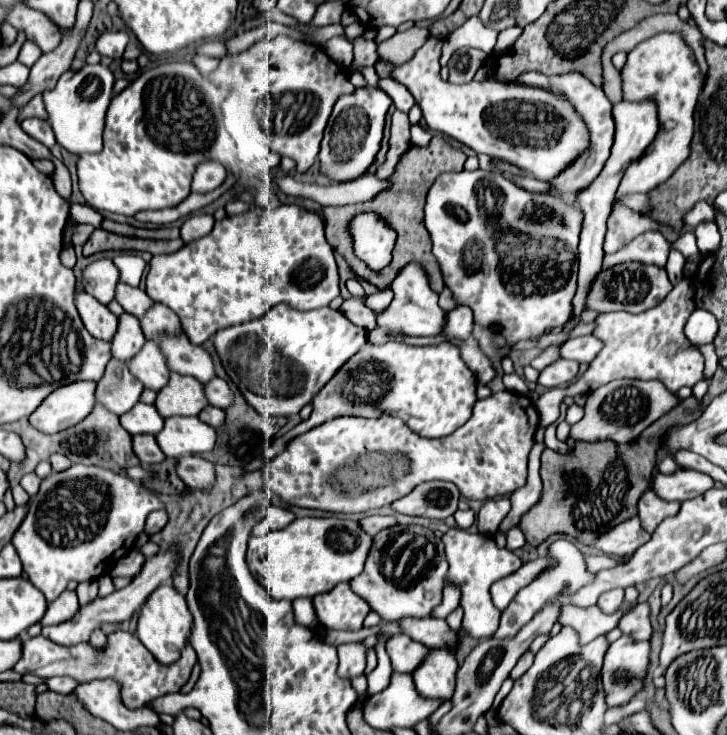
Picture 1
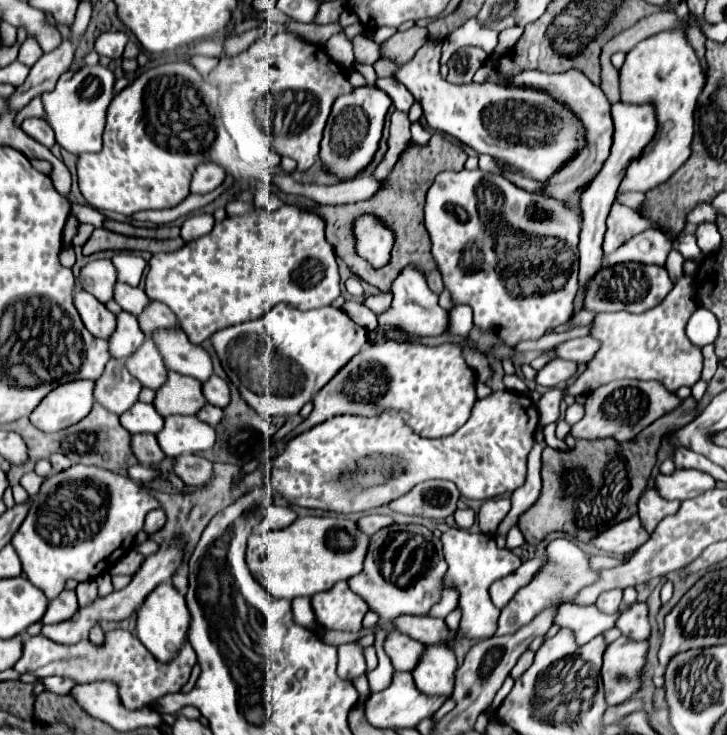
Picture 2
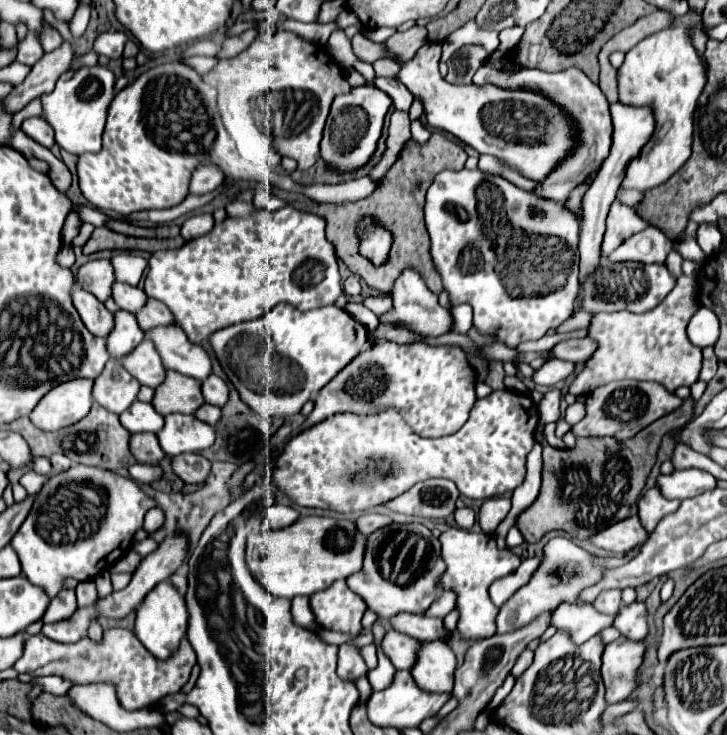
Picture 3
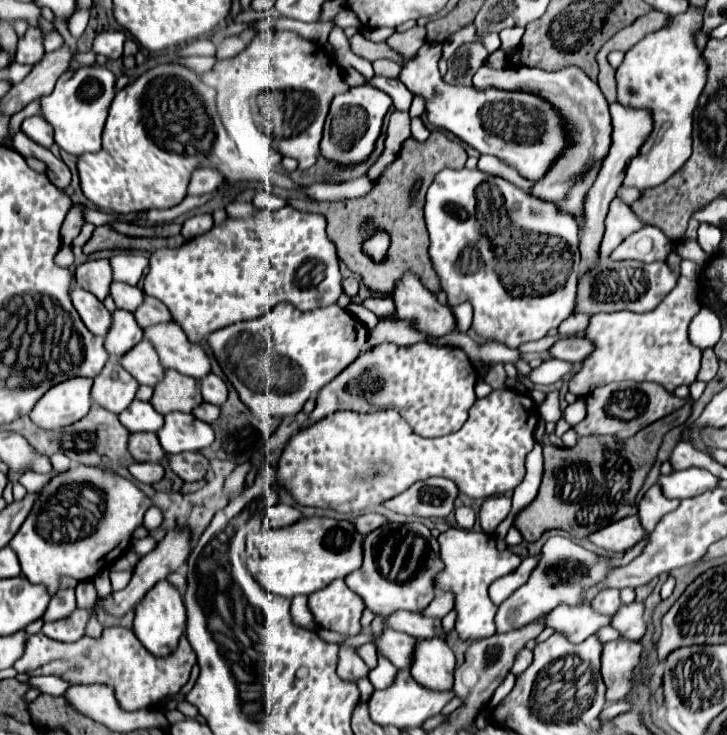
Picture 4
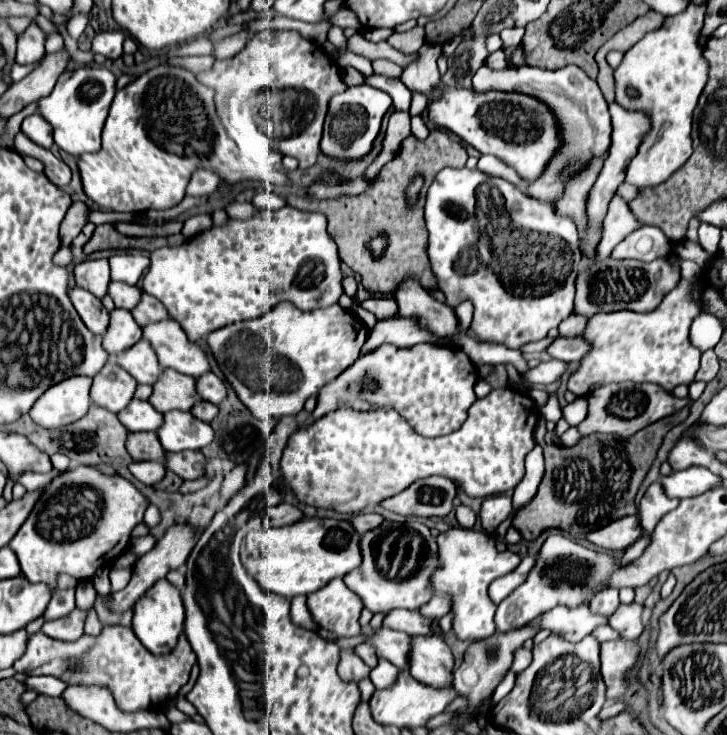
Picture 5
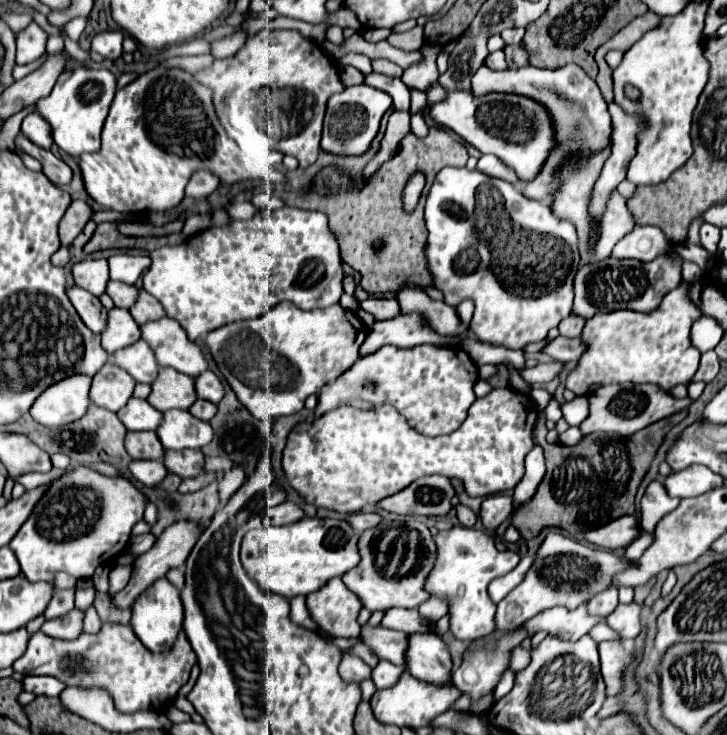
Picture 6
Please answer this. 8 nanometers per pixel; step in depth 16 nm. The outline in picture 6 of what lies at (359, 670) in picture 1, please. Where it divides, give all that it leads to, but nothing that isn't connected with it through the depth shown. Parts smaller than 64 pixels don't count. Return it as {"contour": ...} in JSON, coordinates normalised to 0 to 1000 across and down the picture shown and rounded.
{"contour":[[[470,887],[470,901],[468,901],[468,920],[473,928],[490,928],[495,931],[498,925],[506,925],[512,920],[512,909],[498,901],[495,895],[484,893],[481,887]]]}

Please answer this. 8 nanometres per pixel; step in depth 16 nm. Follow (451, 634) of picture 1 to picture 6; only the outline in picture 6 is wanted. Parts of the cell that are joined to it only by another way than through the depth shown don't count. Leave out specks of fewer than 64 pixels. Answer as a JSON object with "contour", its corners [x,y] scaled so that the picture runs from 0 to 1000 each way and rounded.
{"contour":[[[536,827],[534,833],[528,833],[525,846],[528,854],[539,854],[539,857],[550,857],[558,863],[567,860],[586,860],[586,846],[578,841],[575,830],[556,830],[556,827]]]}

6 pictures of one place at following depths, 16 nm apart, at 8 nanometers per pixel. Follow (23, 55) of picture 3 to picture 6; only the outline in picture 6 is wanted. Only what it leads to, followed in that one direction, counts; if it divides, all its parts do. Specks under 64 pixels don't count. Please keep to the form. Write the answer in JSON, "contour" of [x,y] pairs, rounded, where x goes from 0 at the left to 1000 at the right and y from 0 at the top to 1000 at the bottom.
{"contour":[[[39,33],[22,44],[22,87],[39,87],[63,71],[66,46],[52,33]]]}

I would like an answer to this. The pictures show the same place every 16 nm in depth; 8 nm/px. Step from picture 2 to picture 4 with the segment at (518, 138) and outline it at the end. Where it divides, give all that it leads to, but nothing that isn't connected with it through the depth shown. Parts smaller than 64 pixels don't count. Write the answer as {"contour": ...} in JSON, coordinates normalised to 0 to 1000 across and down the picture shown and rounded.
{"contour":[[[586,57],[569,82],[564,82],[553,98],[553,114],[586,133],[589,163],[597,174],[627,182],[635,193],[655,201],[660,210],[677,210],[713,231],[724,245],[740,245],[757,229],[759,218],[776,204],[776,171],[765,150],[746,133],[724,125],[693,125],[682,120],[655,122],[652,117],[619,117],[608,112],[602,83],[608,73],[605,60]]]}

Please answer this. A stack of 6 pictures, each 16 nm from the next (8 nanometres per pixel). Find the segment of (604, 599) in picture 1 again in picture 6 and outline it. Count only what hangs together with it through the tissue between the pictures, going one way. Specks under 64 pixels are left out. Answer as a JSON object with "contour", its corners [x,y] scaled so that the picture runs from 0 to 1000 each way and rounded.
{"contour":[[[839,800],[806,819],[806,827],[809,827],[809,833],[814,833],[814,838],[836,838],[847,824],[850,824],[850,803],[847,800]]]}

